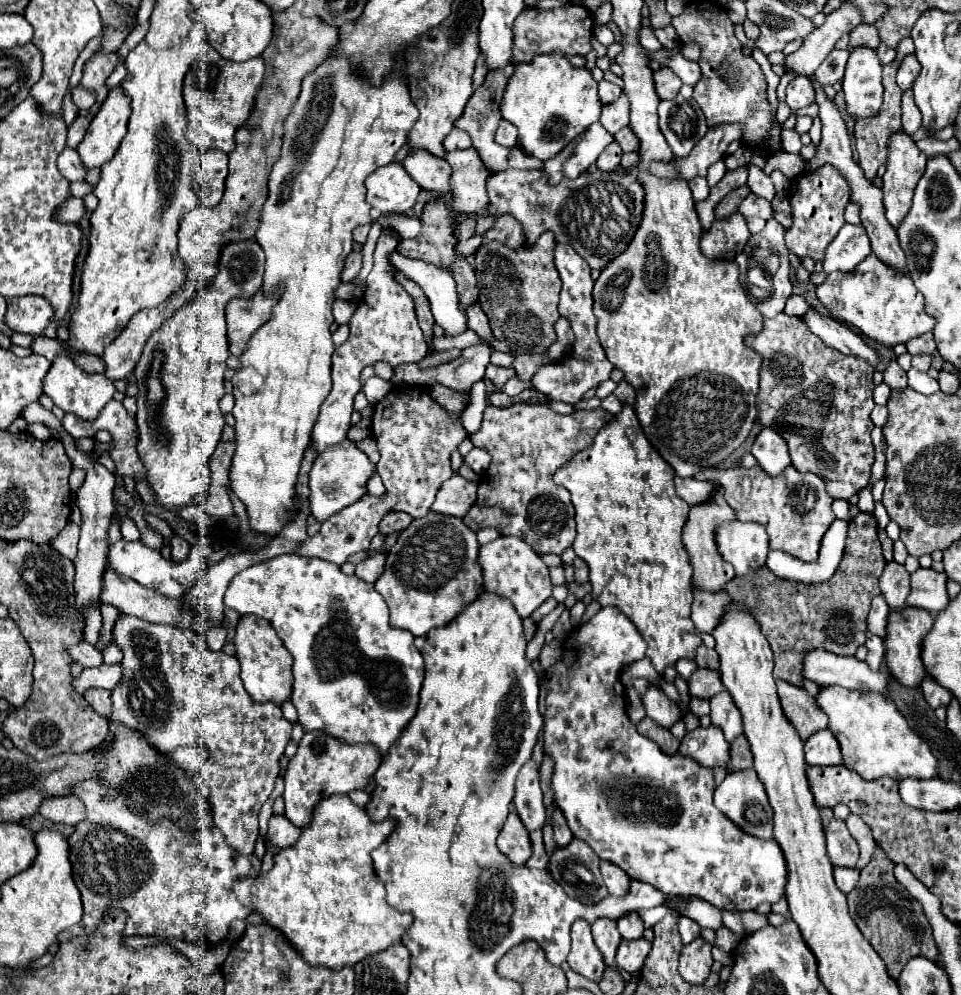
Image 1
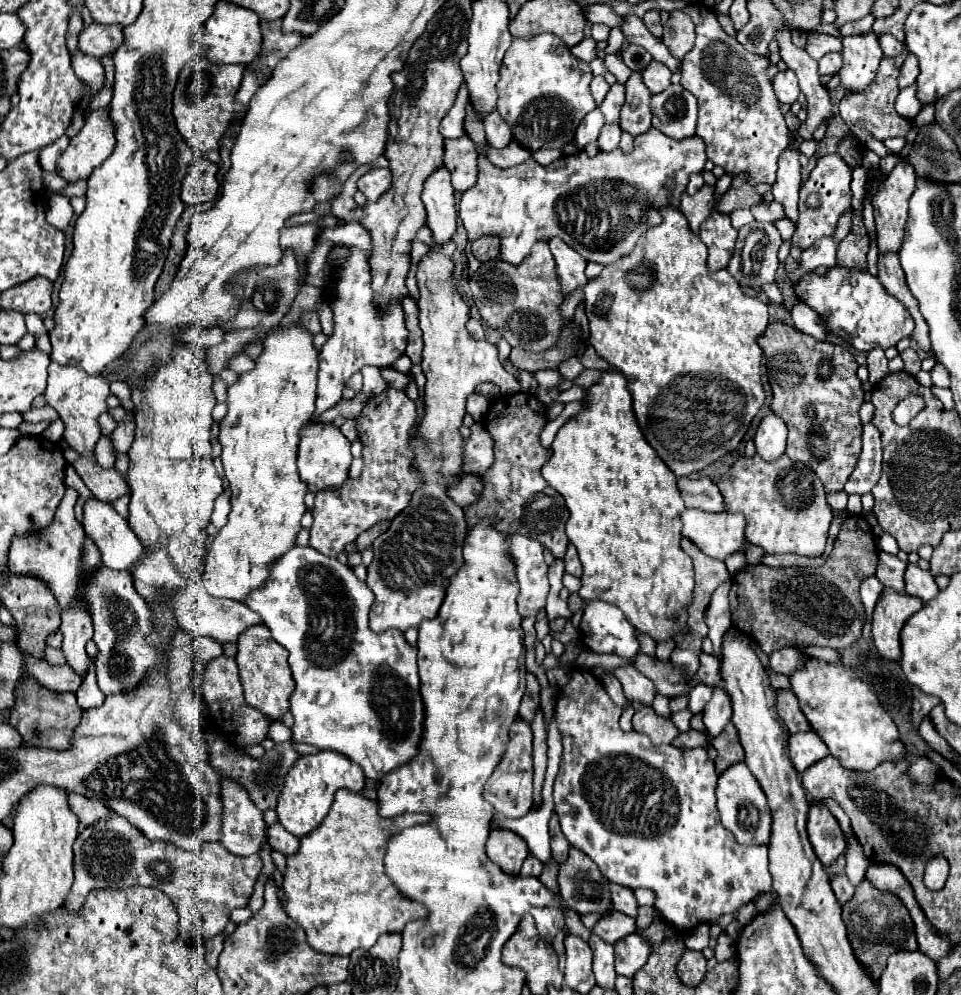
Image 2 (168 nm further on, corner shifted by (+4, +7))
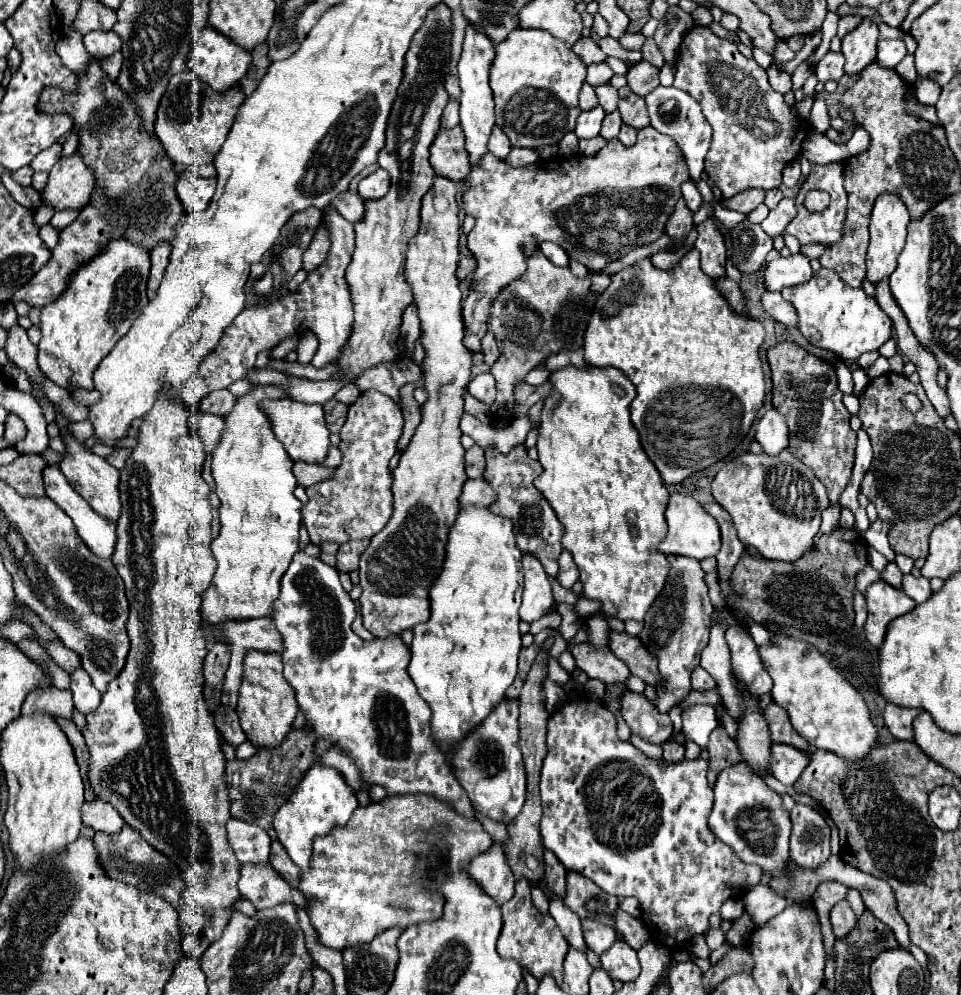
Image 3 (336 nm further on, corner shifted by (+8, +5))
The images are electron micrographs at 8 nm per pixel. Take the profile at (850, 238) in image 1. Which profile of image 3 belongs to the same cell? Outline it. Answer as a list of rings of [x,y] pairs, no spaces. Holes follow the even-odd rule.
[[[791,254],[787,258],[779,256],[777,260],[769,262],[763,270],[763,286],[765,290],[781,290],[785,286],[797,286],[809,280],[813,274],[809,258],[803,254]]]

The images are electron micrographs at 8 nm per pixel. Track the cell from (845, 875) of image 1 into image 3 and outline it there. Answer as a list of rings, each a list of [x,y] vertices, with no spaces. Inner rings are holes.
[[[845,900],[837,902],[837,904],[831,908],[829,918],[831,918],[833,934],[835,934],[837,940],[843,940],[843,938],[845,938],[845,936],[855,928],[855,924],[857,924],[855,914],[853,914],[849,902],[845,902]]]

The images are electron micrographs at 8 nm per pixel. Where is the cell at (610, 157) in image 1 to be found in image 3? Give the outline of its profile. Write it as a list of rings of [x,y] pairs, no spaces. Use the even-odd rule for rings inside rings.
[[[615,110],[615,112],[611,112],[611,114],[607,114],[605,116],[605,120],[603,120],[603,128],[601,128],[601,136],[605,138],[605,140],[611,140],[611,138],[615,138],[617,134],[619,134],[619,130],[621,130],[621,114],[619,114],[619,110]]]

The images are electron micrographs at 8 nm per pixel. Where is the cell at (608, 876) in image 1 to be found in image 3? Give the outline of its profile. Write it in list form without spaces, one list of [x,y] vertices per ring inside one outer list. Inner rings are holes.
[[[617,910],[617,930],[621,932],[623,940],[633,948],[633,950],[639,950],[647,940],[649,940],[649,932],[647,928],[643,926],[641,920],[625,914],[623,910]]]

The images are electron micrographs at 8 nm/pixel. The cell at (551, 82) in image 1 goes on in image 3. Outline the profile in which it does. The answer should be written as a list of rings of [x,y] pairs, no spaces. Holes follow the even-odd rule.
[[[515,28],[501,44],[495,44],[489,86],[495,98],[497,126],[509,136],[511,146],[541,150],[571,132],[581,114],[577,96],[585,76],[585,62],[545,30]]]

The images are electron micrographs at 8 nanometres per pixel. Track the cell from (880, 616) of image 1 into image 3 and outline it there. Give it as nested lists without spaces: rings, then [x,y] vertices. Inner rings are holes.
[[[867,564],[865,568],[861,568],[861,570],[857,572],[857,588],[859,588],[861,592],[865,592],[865,588],[867,588],[869,584],[873,584],[877,578],[881,578],[881,574],[879,574],[871,564]]]

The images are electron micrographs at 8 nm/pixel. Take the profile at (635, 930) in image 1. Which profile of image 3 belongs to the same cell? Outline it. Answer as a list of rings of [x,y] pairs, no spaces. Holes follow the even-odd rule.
[[[585,918],[585,920],[581,920],[581,926],[583,926],[583,938],[585,938],[587,946],[599,956],[615,942],[613,928],[605,928],[605,924],[597,924],[597,922]]]

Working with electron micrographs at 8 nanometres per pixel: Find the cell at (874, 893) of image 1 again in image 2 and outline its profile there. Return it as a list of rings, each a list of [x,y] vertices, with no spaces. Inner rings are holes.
[[[863,878],[863,882],[855,888],[853,898],[843,906],[843,922],[847,926],[847,934],[859,962],[863,962],[875,978],[881,976],[891,954],[899,950],[917,950],[915,924],[905,904],[895,894],[873,888],[867,878]]]

